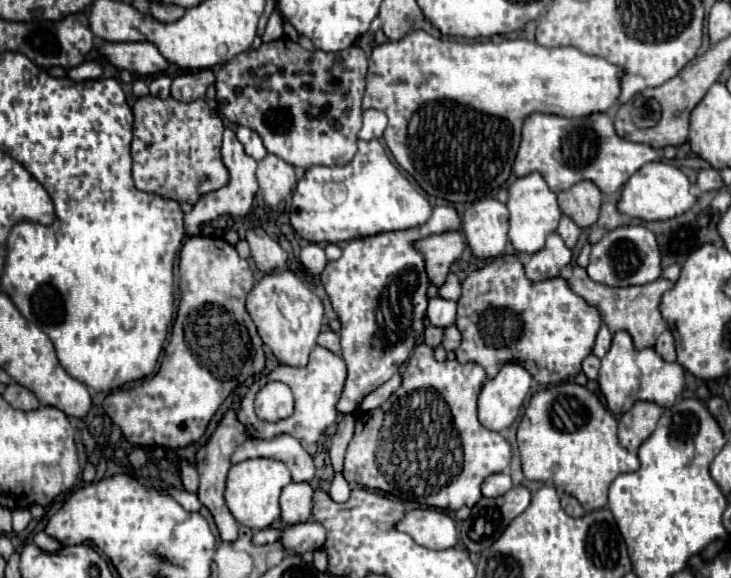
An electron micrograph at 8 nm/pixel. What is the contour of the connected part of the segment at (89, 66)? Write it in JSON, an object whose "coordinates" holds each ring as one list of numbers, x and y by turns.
{"coordinates":[[83,62,77,68,69,70,69,78,73,82,83,82,83,80,95,80,101,76,101,64,99,62]]}

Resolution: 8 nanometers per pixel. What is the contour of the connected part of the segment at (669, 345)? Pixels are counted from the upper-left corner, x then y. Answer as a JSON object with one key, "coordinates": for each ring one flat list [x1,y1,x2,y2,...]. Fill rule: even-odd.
{"coordinates":[[665,330,655,344,655,352,665,360,665,362,673,362,675,360,675,344,673,344,673,336,669,330]]}

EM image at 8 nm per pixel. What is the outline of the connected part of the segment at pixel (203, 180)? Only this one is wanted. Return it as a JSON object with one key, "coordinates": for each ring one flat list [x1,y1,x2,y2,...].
{"coordinates":[[143,96,133,104,133,140,131,140,131,156,133,156,133,182,139,190,157,194,165,200,175,200,179,204,197,204,203,194,215,192,229,182,229,170,221,158,221,136,223,136,223,120,213,116,211,108,205,100,195,102,179,102,175,98,155,98]]}

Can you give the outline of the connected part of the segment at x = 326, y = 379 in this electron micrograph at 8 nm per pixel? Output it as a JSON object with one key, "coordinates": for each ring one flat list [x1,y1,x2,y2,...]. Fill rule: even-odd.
{"coordinates":[[315,346,313,352,311,352,311,356,309,356,309,364,307,366,293,368,293,366,285,366,283,364,283,366,277,366,263,380,255,382,249,388,249,392,245,394,245,398,241,400,241,410,239,410,237,418,243,422,243,426,247,428,247,432,249,432,251,438,273,440,273,438,277,438,281,434,289,434,289,436,297,438,299,442,303,442,303,448,313,456,317,452,319,436,337,418,335,404,337,404,337,400,339,400,339,396,343,392,345,378,347,378,347,368,345,368,345,362,341,360,341,356,329,352,327,348],[273,380,287,382,287,386,293,390,293,396,295,396,295,412,293,412,293,416,289,420,281,420,281,422,269,424,269,422,263,422,263,420,257,420,255,418,255,414,253,414,253,400,255,400,255,394,261,390,261,386,265,386,267,382,273,382]]}

